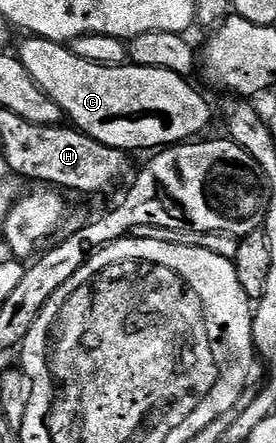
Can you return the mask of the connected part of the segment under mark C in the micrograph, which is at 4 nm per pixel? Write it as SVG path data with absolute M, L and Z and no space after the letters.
M40 35L23 37L17 48L17 54L21 65L29 69L29 77L33 77L35 84L45 89L45 93L49 93L53 101L57 101L64 116L78 130L101 141L101 145L109 145L113 149L128 153L134 151L151 153L156 149L194 140L202 136L204 134L202 131L211 123L213 107L207 104L206 97L197 88L190 87L187 84L190 82L184 76L169 69L145 69L134 65L106 67L100 63L85 61L74 55L70 46L42 39Z

